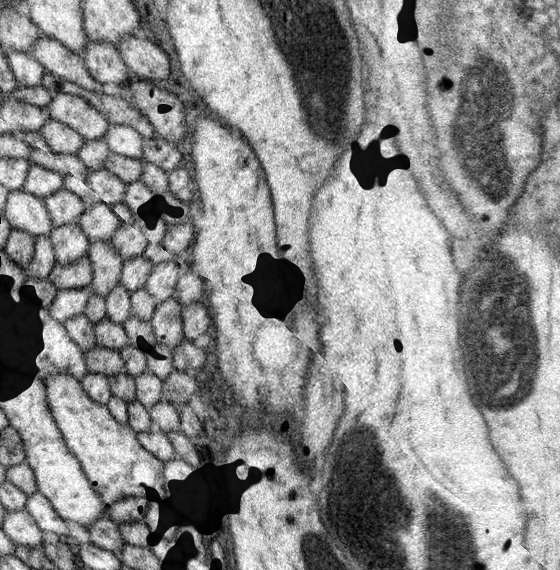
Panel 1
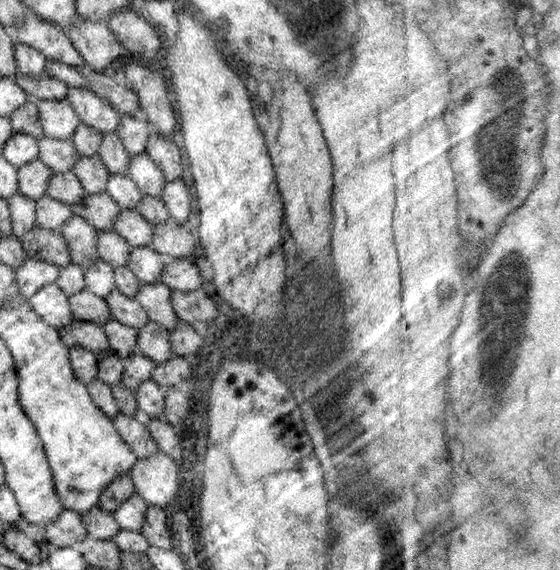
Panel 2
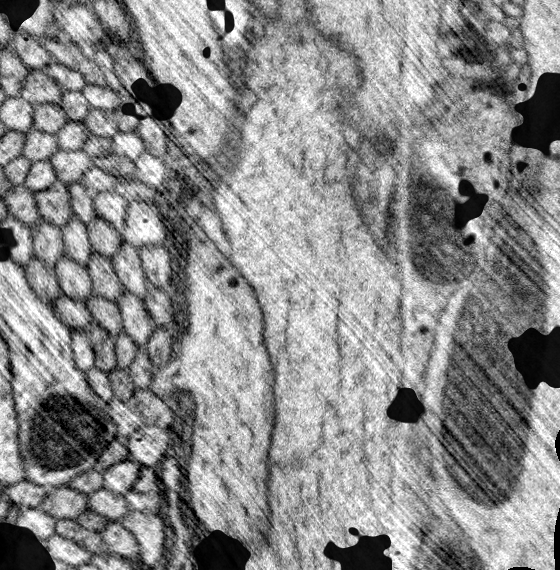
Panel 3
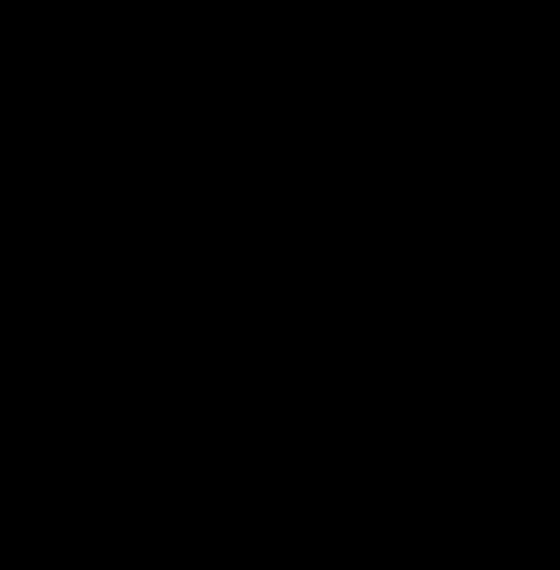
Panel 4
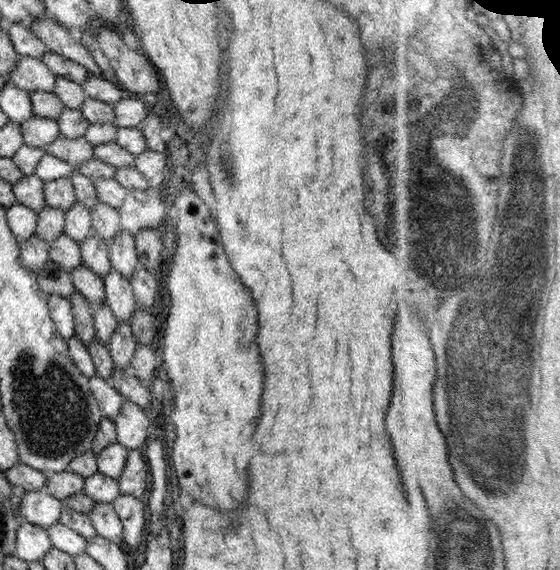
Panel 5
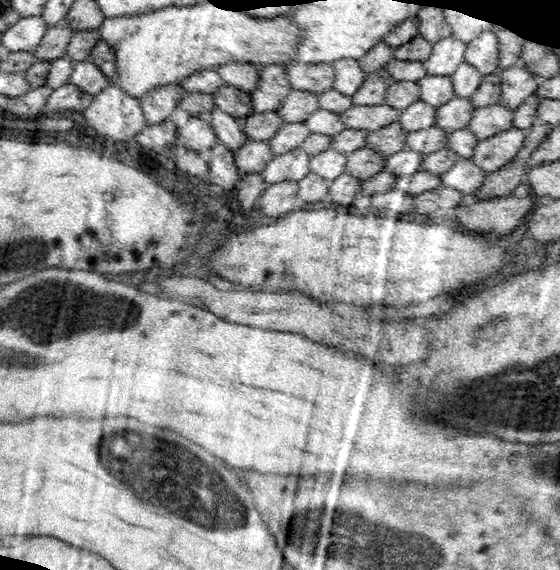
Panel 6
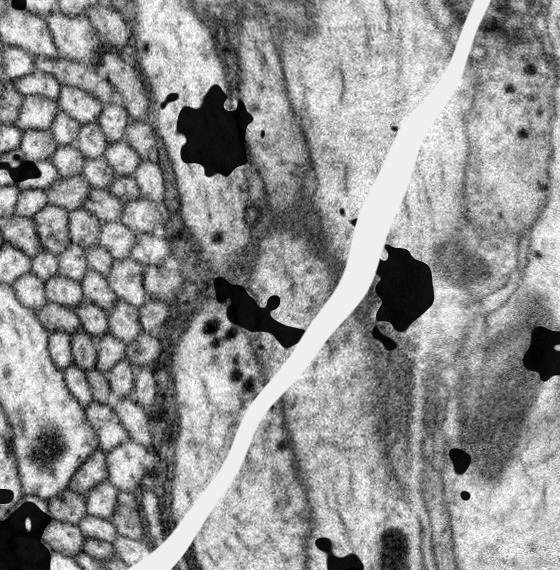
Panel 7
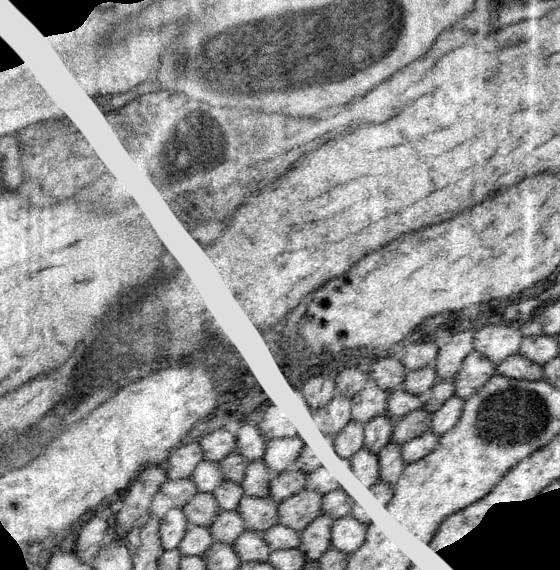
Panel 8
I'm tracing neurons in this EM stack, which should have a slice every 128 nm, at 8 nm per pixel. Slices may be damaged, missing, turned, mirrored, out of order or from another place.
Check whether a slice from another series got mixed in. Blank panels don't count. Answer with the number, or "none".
none

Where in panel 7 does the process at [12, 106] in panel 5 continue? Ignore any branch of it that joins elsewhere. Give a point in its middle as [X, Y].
[3, 139]

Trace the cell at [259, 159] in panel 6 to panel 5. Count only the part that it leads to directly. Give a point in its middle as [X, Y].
[120, 296]

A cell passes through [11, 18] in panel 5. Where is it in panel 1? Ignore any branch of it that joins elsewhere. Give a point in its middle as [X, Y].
[56, 58]

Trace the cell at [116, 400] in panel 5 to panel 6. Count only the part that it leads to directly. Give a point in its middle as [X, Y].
[159, 103]

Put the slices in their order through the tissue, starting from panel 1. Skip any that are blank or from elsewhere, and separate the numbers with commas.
1, 6, 2, 7, 8, 3, 5

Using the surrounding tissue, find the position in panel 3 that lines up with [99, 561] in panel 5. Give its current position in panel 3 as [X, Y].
[96, 567]

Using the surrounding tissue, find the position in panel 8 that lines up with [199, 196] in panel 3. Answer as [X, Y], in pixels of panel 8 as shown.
[220, 400]

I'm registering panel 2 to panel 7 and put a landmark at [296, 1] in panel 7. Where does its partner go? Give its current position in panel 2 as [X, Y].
[314, 11]

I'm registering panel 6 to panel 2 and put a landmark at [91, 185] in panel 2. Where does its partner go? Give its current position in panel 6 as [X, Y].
[428, 133]

